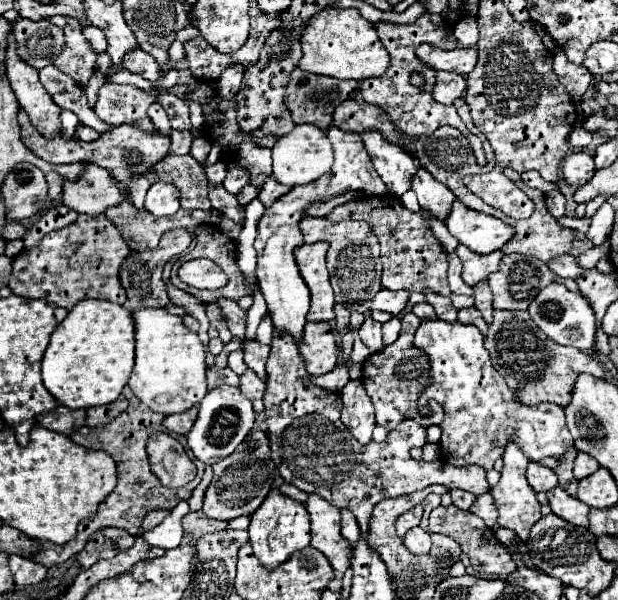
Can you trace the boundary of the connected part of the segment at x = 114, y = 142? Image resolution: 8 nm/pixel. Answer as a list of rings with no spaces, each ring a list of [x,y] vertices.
[[[21,108],[19,110],[19,126],[21,126],[21,140],[23,144],[35,152],[37,156],[41,156],[43,160],[51,162],[51,164],[73,164],[73,162],[91,162],[91,164],[97,164],[105,170],[109,170],[115,178],[115,184],[121,188],[121,192],[125,194],[125,198],[131,198],[129,194],[129,186],[133,182],[135,176],[145,176],[143,172],[139,170],[153,170],[153,166],[161,160],[161,156],[165,156],[169,152],[169,138],[167,136],[161,136],[159,132],[153,132],[153,134],[147,134],[139,128],[133,128],[133,126],[119,126],[119,128],[113,128],[109,132],[105,132],[99,140],[95,142],[83,142],[79,138],[65,138],[63,132],[59,132],[55,138],[45,138],[41,136],[41,132],[37,132],[37,128],[33,128],[27,112]]]

